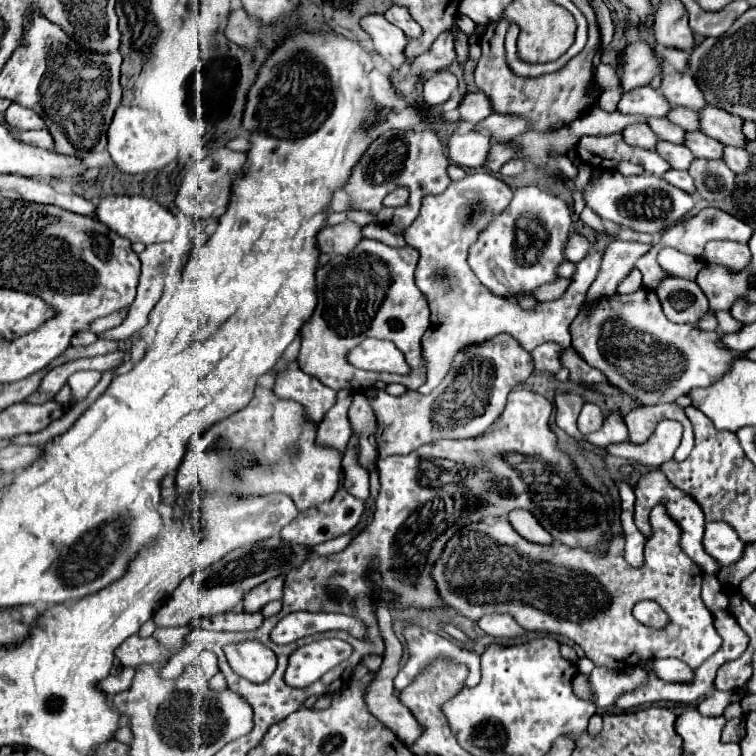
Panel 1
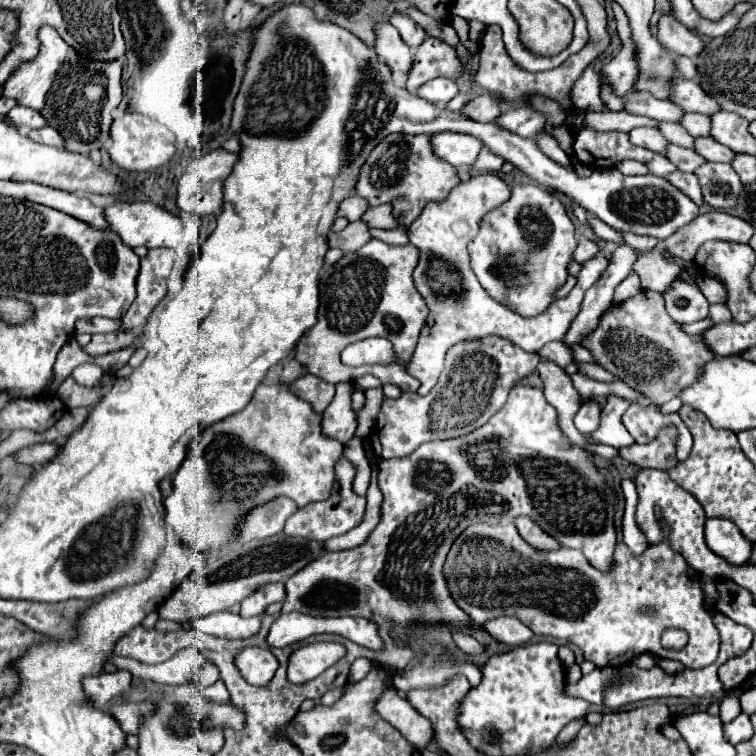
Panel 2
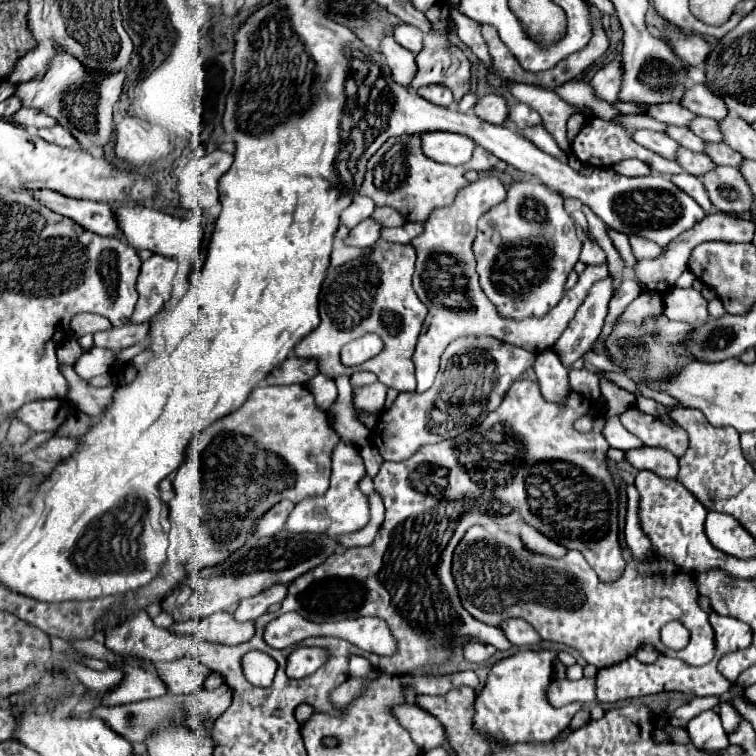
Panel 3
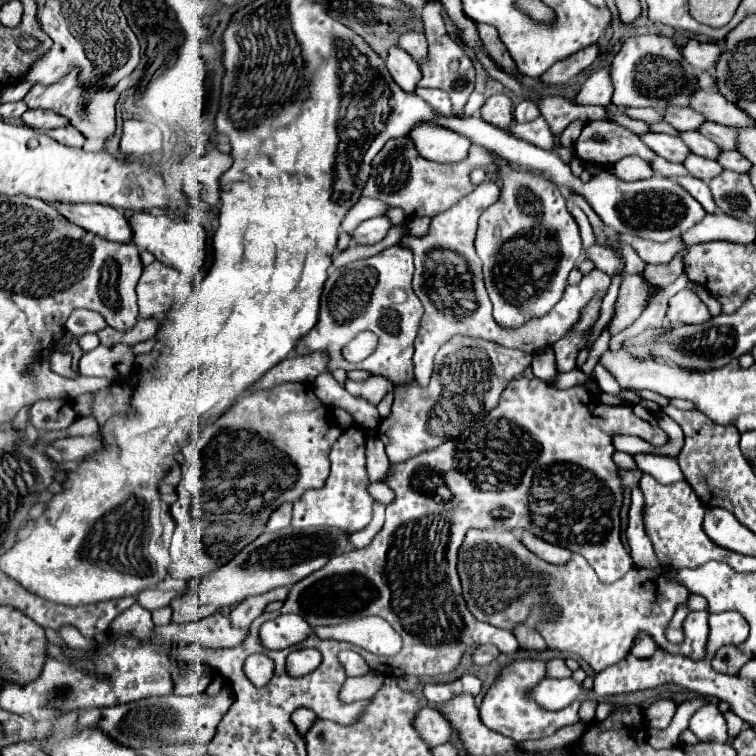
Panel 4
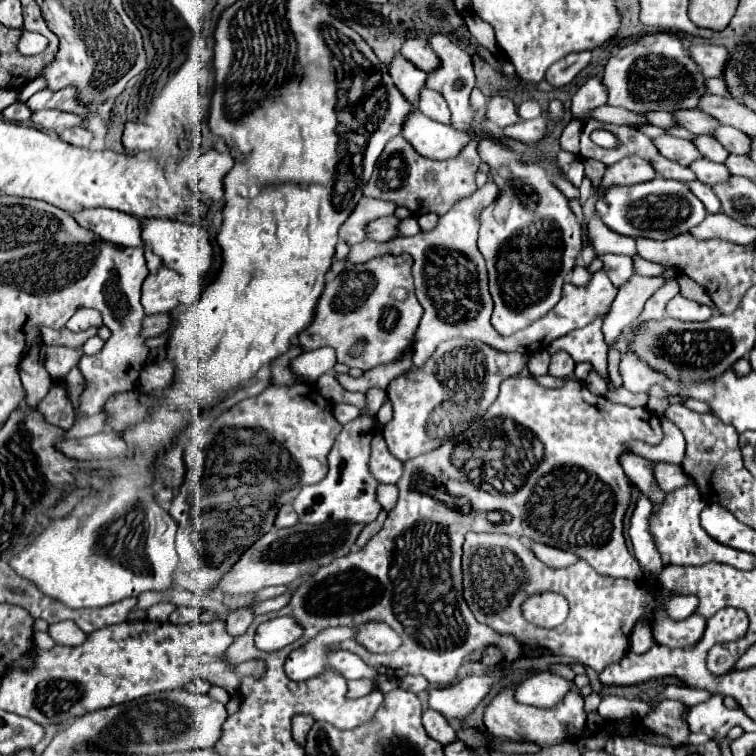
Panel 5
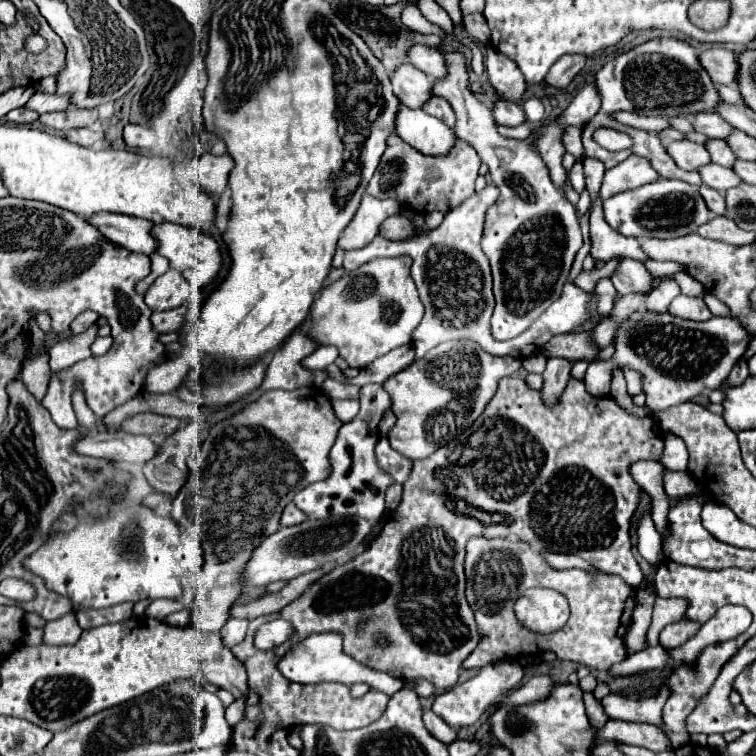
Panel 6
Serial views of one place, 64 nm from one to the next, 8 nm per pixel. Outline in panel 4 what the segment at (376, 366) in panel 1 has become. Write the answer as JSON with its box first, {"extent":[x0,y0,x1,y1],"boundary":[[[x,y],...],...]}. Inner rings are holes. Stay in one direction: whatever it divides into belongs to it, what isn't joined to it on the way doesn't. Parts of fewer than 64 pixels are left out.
{"extent":[342,178,611,386],"boundary":[[[486,178],[482,184],[478,184],[470,194],[458,200],[450,210],[434,216],[434,222],[430,222],[430,232],[422,238],[406,236],[402,238],[402,246],[410,248],[414,252],[414,264],[418,266],[414,272],[412,287],[420,302],[424,304],[424,318],[420,324],[420,334],[416,336],[416,352],[414,352],[414,372],[416,382],[420,386],[428,386],[434,370],[434,356],[438,354],[440,346],[446,344],[452,336],[472,336],[472,338],[484,338],[492,340],[506,348],[518,348],[524,352],[536,352],[540,348],[530,346],[552,346],[556,340],[568,332],[568,328],[576,322],[576,316],[580,316],[582,309],[594,296],[604,296],[611,284],[608,274],[594,268],[588,274],[584,274],[577,285],[567,285],[562,300],[552,308],[550,314],[542,318],[532,318],[520,328],[502,328],[496,324],[492,316],[492,304],[486,294],[484,282],[482,282],[482,264],[474,250],[474,238],[476,238],[476,224],[480,214],[492,206],[500,198],[500,186]],[[362,332],[350,344],[344,346],[342,356],[348,362],[362,362],[376,350],[376,344],[378,344],[378,338],[374,332]]]}

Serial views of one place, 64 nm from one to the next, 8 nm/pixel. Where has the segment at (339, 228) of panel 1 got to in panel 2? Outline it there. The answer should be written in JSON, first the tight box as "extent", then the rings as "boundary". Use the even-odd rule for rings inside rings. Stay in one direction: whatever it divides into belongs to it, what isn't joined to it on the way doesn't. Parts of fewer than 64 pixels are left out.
{"extent":[328,222,372,252],"boundary":[[[350,222],[344,230],[328,234],[328,246],[342,252],[356,252],[356,248],[362,248],[372,238],[368,230],[364,222]]]}

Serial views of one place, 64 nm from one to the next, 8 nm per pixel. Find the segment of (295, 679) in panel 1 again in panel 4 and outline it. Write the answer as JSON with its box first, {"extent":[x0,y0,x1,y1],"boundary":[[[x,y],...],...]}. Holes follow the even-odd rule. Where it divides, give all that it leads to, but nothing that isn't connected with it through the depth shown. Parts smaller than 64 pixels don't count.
{"extent":[286,648,322,676],"boundary":[[[304,648],[304,650],[294,650],[288,654],[286,660],[286,672],[290,676],[306,676],[308,672],[316,670],[322,662],[322,654],[314,648]]]}

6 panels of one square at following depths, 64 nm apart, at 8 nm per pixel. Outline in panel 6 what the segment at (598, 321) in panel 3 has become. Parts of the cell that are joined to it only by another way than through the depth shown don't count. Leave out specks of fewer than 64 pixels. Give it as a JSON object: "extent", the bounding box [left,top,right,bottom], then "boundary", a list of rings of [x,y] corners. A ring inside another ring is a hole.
{"extent":[542,358,572,406],"boundary":[[[550,358],[548,360],[548,366],[542,374],[542,378],[544,378],[542,396],[544,396],[544,402],[548,402],[548,406],[556,404],[560,392],[564,390],[566,382],[570,380],[570,370],[572,370],[572,362],[566,358]]]}

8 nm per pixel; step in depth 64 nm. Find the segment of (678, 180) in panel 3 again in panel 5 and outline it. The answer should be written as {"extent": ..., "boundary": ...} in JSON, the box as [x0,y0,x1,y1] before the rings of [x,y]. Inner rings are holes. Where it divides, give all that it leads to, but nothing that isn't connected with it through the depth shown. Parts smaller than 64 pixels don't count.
{"extent":[686,180,720,214],"boundary":[[[692,180],[692,182],[686,182],[686,184],[688,184],[688,188],[692,190],[692,194],[706,206],[706,210],[708,210],[710,214],[720,212],[720,202],[716,200],[716,194],[712,192],[712,188],[710,188],[708,184],[704,184],[704,182],[700,182],[700,180]]]}

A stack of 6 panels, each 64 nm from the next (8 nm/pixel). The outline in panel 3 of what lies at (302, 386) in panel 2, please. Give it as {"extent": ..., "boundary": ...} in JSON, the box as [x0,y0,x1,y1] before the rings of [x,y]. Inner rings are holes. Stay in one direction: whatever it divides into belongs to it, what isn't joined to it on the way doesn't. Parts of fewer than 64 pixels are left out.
{"extent":[304,374,336,410],"boundary":[[[316,374],[316,376],[310,378],[304,386],[306,386],[308,392],[314,396],[316,406],[318,406],[320,410],[328,410],[330,404],[336,400],[336,384],[334,384],[334,380],[328,380],[326,376]]]}

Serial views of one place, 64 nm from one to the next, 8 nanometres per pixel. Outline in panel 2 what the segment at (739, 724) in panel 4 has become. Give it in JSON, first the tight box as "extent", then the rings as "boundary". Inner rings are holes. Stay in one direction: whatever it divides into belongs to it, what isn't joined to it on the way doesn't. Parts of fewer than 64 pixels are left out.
{"extent":[720,698,742,722],"boundary":[[[724,698],[724,700],[722,700],[722,704],[720,704],[720,718],[722,718],[722,722],[734,720],[740,712],[742,712],[742,710],[740,710],[738,698]]]}

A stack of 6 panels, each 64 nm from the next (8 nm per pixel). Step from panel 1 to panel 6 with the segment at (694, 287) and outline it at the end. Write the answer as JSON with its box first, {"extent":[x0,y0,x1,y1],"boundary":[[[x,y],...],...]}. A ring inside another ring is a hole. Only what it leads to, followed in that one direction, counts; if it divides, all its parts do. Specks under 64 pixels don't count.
{"extent":[668,296,712,320],"boundary":[[[676,296],[668,308],[672,316],[686,318],[686,320],[708,320],[712,312],[704,304],[702,298],[688,298],[688,296]]]}

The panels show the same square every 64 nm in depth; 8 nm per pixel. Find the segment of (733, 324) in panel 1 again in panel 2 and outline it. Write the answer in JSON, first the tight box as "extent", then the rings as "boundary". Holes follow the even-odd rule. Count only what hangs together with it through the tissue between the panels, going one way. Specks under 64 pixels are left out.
{"extent":[710,304,732,324],"boundary":[[[714,304],[710,306],[710,318],[714,324],[722,324],[722,322],[732,322],[732,316],[728,312],[728,308],[724,304]]]}

